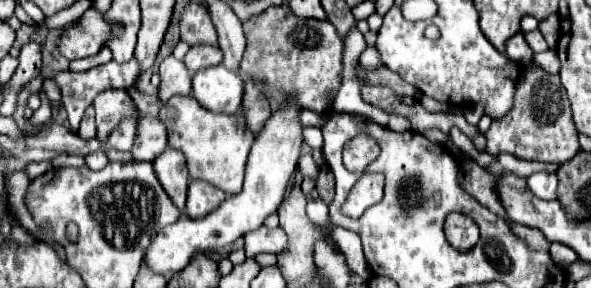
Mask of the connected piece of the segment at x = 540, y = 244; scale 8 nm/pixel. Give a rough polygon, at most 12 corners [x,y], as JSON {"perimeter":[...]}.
{"perimeter":[[509,223],[511,231],[521,237],[529,249],[549,251],[549,241],[539,229]]}

